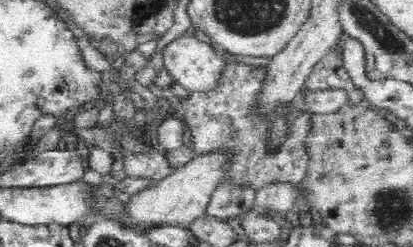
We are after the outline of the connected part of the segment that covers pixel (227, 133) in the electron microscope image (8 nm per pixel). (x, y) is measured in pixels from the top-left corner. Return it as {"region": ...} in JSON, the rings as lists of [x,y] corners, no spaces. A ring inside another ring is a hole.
{"region":[[[229,63],[226,65],[223,83],[214,91],[189,93],[186,98],[179,99],[168,90],[161,90],[157,84],[149,84],[148,88],[157,97],[165,98],[178,118],[183,120],[191,130],[191,142],[195,147],[195,156],[201,156],[209,151],[231,151],[233,166],[221,180],[233,180],[241,185],[253,185],[259,190],[264,184],[273,181],[291,181],[295,187],[305,176],[308,156],[304,147],[304,138],[308,131],[310,114],[292,112],[290,104],[277,108],[267,120],[258,120],[251,115],[250,110],[254,103],[256,92],[259,90],[265,77],[264,67],[244,63]],[[281,113],[291,115],[291,136],[279,144],[277,154],[266,154],[264,140],[270,122]]]}

